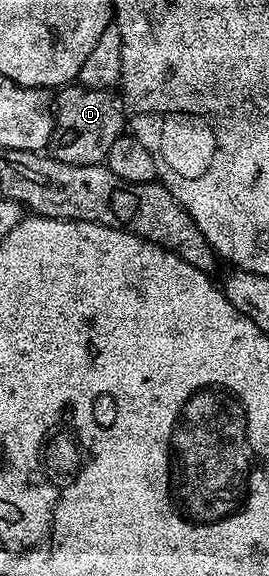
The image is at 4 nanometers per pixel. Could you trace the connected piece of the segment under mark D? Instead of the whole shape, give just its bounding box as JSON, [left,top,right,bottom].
[50,83,128,166]

